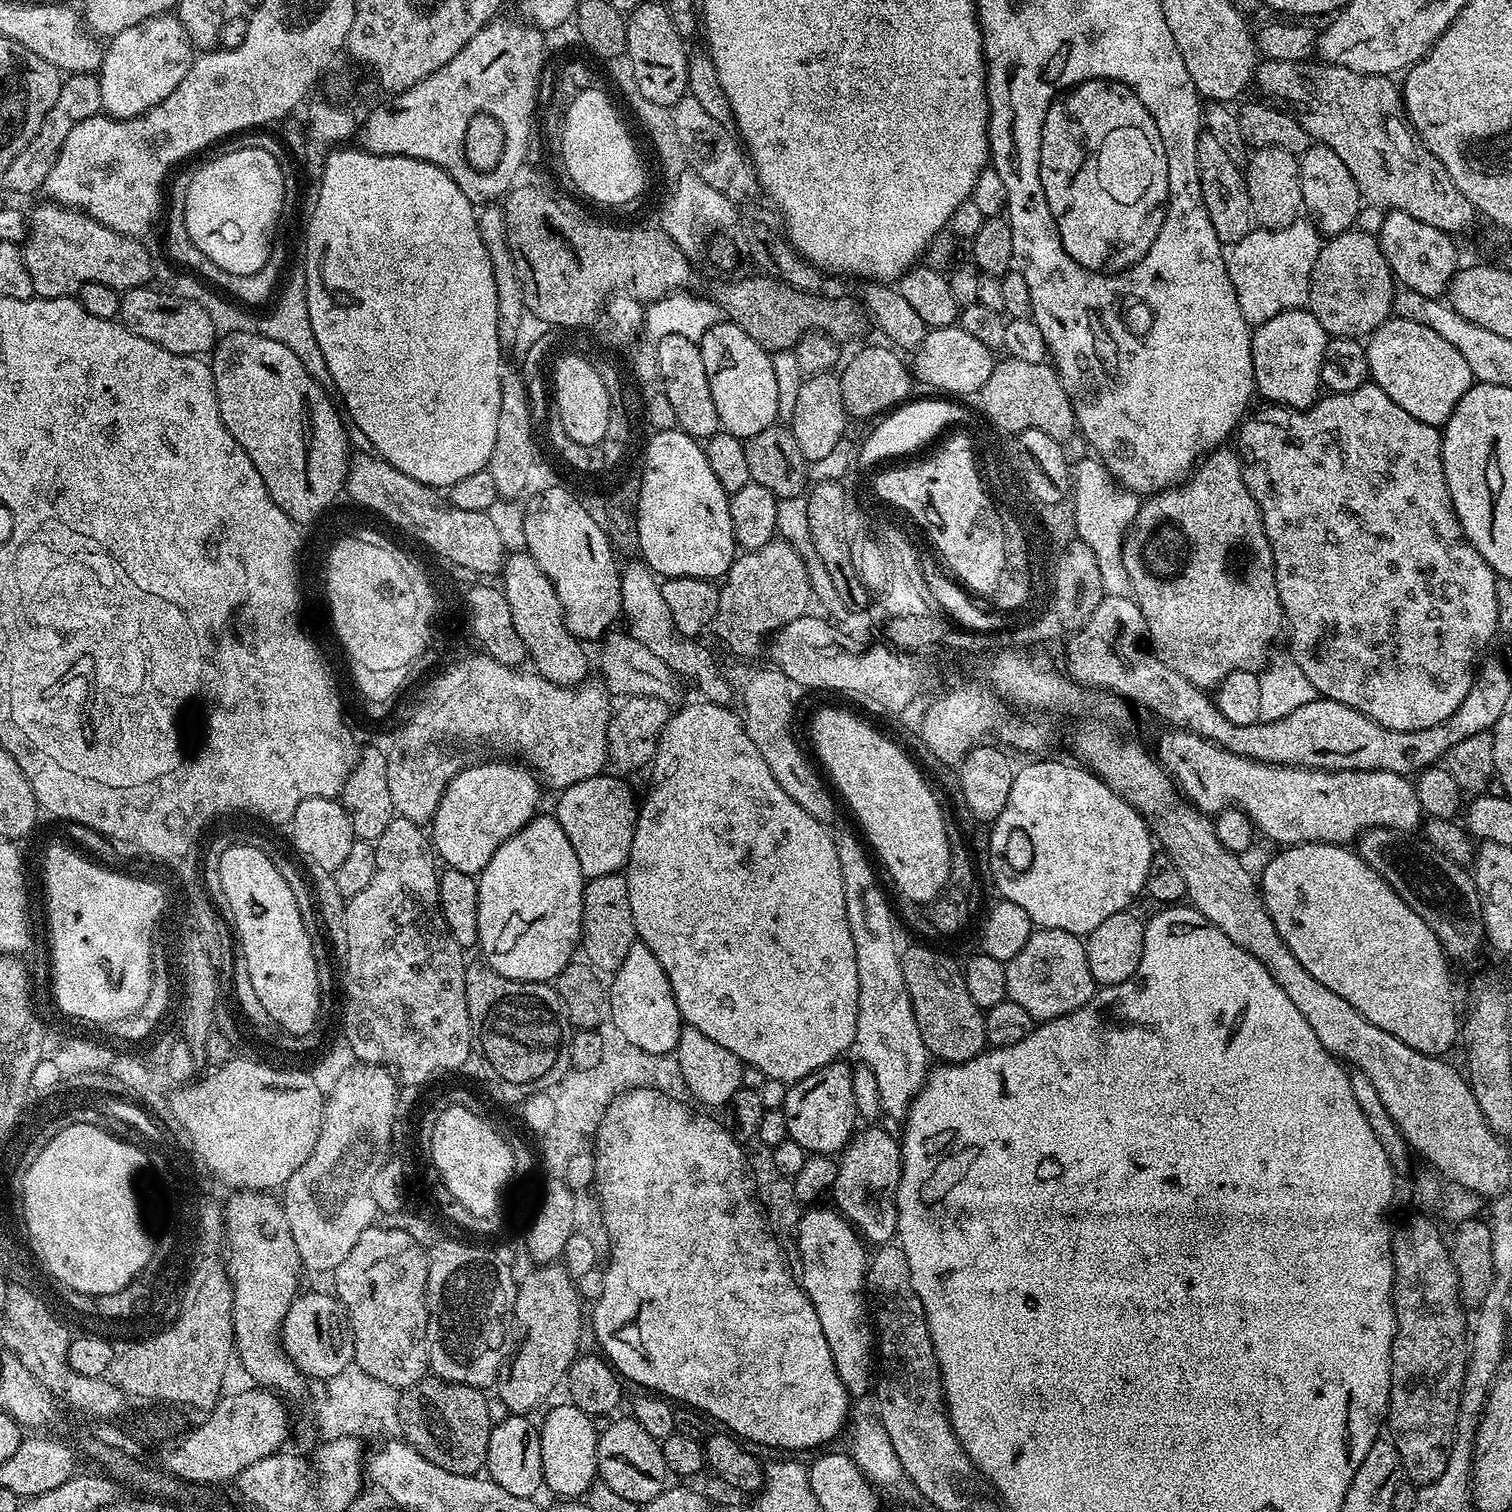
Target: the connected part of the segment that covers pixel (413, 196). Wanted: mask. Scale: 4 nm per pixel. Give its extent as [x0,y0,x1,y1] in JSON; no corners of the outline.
[306,146,506,490]

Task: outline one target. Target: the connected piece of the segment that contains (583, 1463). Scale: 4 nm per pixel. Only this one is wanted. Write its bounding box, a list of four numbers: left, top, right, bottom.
[539,1402,598,1498]

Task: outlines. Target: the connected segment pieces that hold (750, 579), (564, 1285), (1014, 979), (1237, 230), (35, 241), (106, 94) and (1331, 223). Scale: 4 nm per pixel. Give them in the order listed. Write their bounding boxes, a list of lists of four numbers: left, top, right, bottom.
[[714,538,814,656],[494,1262,586,1414],[1004,928,1098,1022],[1196,130,1254,246],[22,203,116,300],[98,15,193,120],[1298,143,1362,238]]

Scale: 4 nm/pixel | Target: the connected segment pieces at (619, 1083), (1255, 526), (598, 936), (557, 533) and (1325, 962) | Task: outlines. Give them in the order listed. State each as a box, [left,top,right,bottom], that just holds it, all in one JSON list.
[[566,1020,689,1162],[1123,446,1285,690],[580,872,638,974],[523,486,622,642],[1258,844,1458,1057]]

